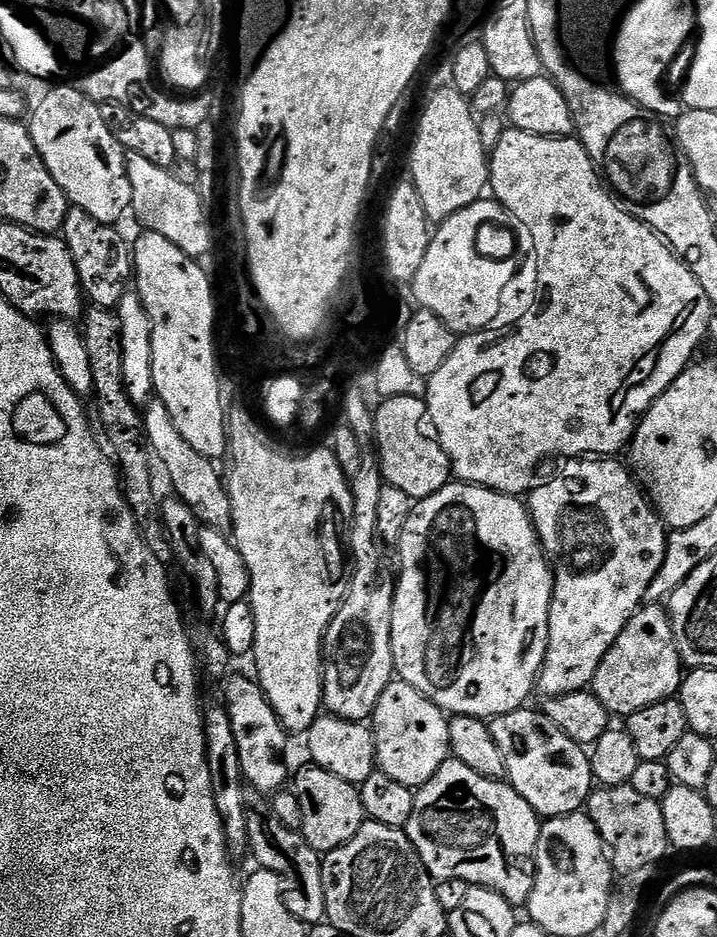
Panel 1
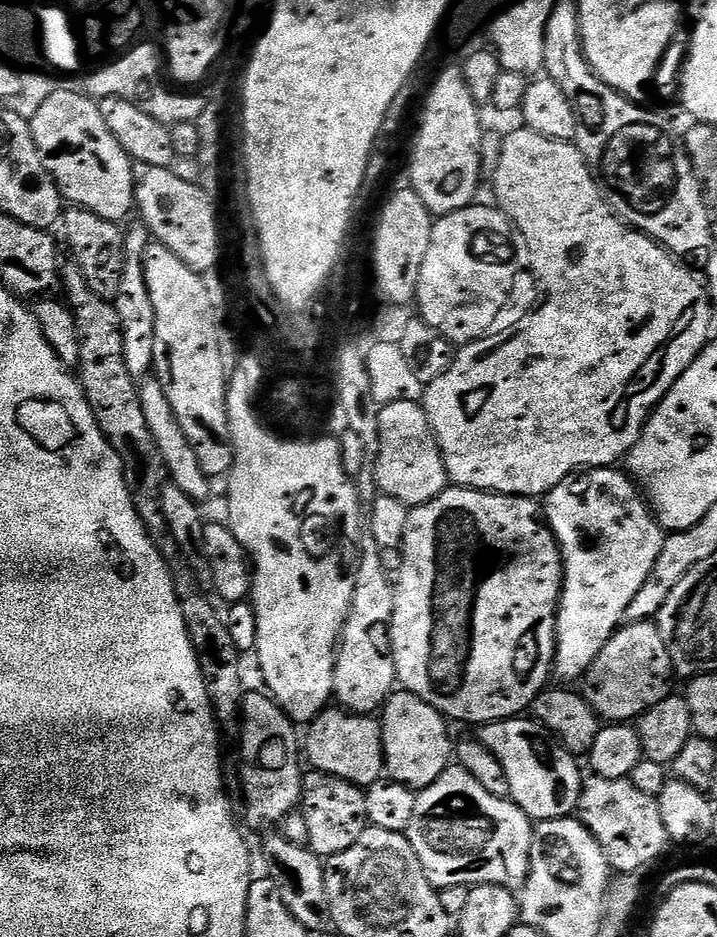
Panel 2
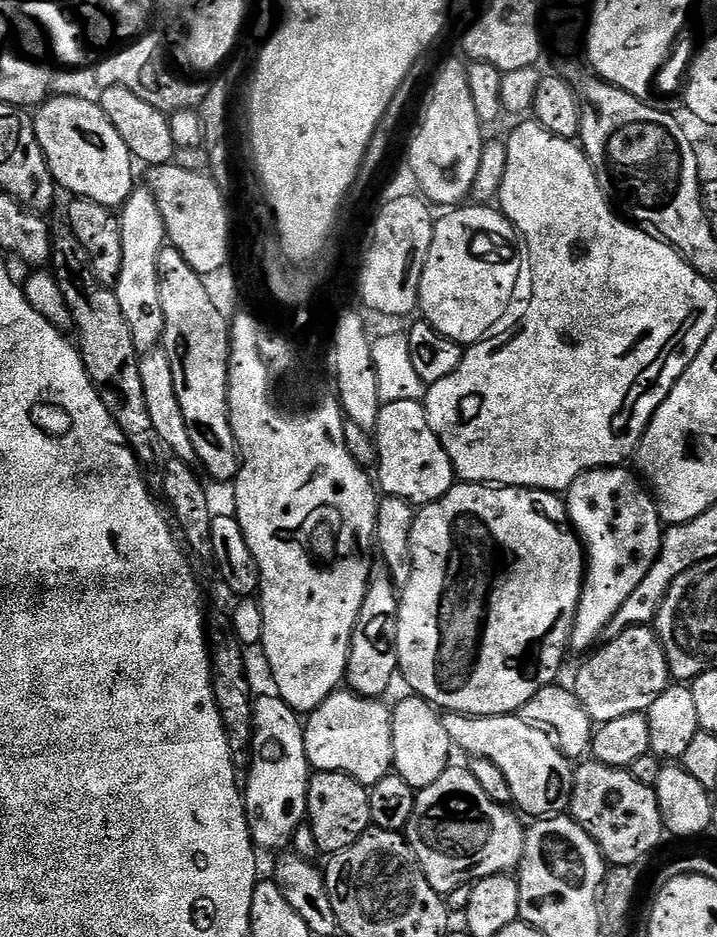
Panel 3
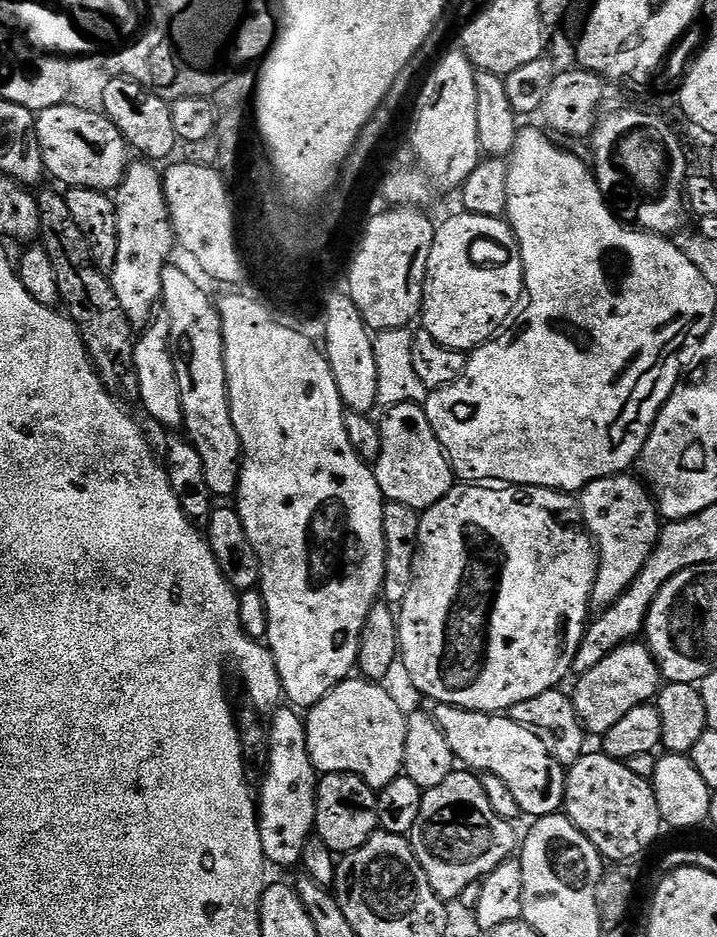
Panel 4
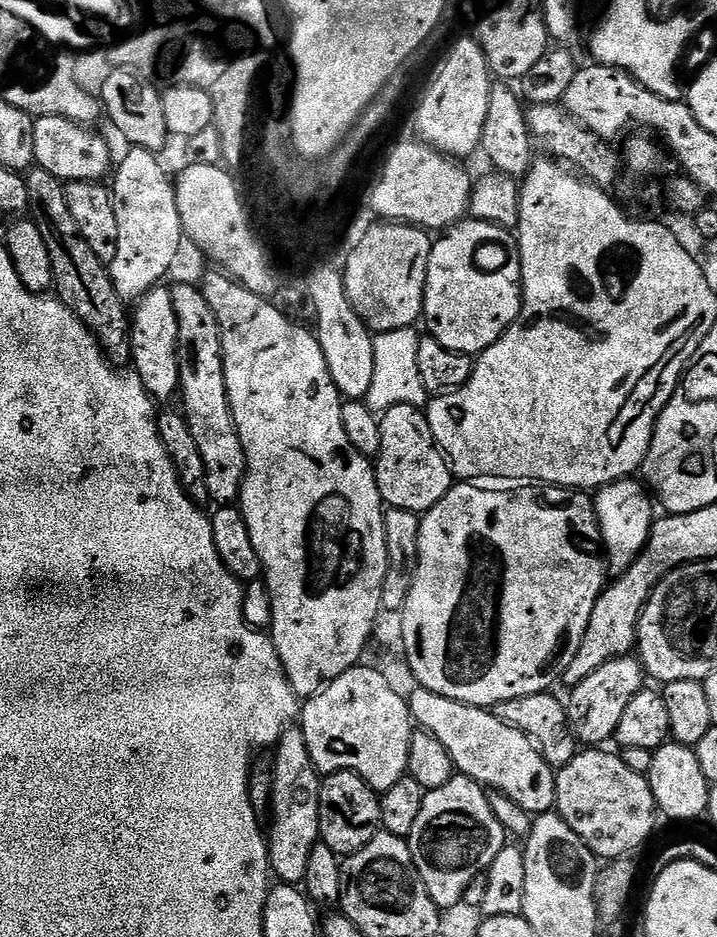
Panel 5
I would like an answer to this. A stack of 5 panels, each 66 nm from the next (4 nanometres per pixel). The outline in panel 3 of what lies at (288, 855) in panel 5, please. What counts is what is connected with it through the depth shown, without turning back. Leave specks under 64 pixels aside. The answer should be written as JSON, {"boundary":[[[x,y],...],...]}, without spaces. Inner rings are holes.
{"boundary":[[[275,694],[269,696],[257,695],[252,701],[253,732],[251,744],[251,763],[247,769],[248,784],[243,785],[244,812],[248,815],[248,829],[252,835],[252,842],[257,849],[264,848],[271,854],[287,849],[292,843],[294,834],[305,823],[308,815],[308,781],[310,779],[310,765],[306,754],[304,741],[304,724],[301,713],[293,710],[282,697]]]}

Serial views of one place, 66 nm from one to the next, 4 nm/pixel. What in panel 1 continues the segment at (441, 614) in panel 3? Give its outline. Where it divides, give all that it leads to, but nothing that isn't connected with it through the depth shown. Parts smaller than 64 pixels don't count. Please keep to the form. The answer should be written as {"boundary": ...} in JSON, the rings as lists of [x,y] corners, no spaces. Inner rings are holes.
{"boundary":[[[449,482],[442,490],[430,494],[424,500],[413,503],[410,518],[400,535],[400,576],[395,581],[396,597],[392,600],[392,662],[399,679],[406,681],[430,702],[434,702],[446,714],[452,716],[478,716],[495,718],[505,716],[525,707],[528,695],[537,687],[540,668],[544,665],[548,649],[548,615],[552,605],[554,573],[546,555],[542,536],[532,525],[533,513],[528,511],[523,499],[496,492],[493,488],[480,488],[476,484]]]}

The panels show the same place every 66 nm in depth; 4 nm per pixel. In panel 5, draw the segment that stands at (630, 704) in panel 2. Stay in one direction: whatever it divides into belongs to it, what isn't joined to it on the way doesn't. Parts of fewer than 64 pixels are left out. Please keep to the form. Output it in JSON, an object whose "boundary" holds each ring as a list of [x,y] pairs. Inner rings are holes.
{"boundary":[[[635,655],[619,656],[617,660],[598,666],[590,678],[583,680],[578,687],[571,689],[566,696],[568,721],[572,724],[572,733],[584,746],[604,746],[613,739],[618,730],[626,706],[634,701],[636,695],[646,688],[646,673],[643,664]]]}

